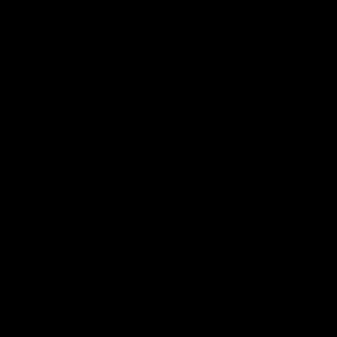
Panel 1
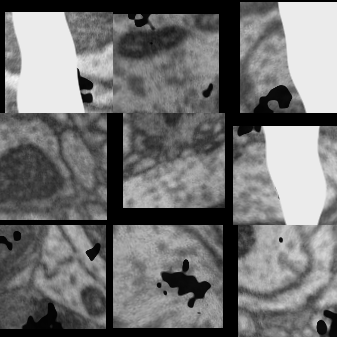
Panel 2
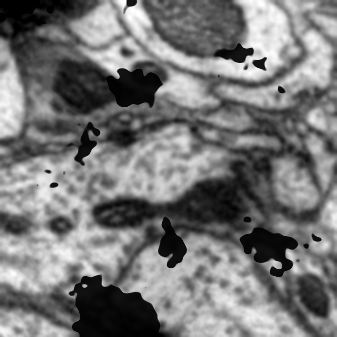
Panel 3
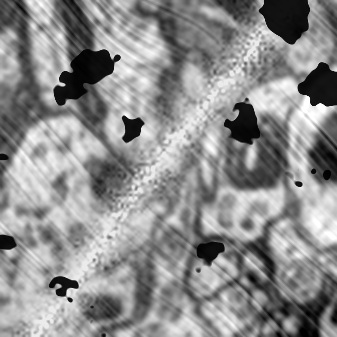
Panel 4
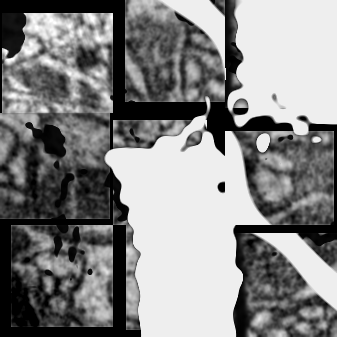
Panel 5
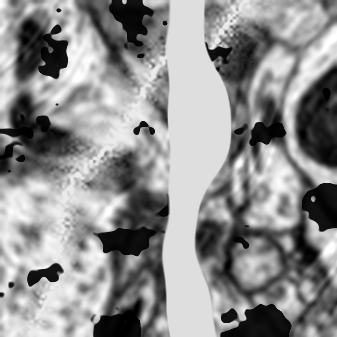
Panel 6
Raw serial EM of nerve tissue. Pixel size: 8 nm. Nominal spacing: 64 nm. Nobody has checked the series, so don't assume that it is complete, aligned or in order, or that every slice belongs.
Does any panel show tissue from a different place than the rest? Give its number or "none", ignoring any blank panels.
5

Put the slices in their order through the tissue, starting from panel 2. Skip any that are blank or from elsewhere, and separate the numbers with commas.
2, 3, 6, 4

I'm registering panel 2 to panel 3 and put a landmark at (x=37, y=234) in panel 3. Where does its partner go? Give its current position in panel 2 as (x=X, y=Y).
(x=151, y=51)

